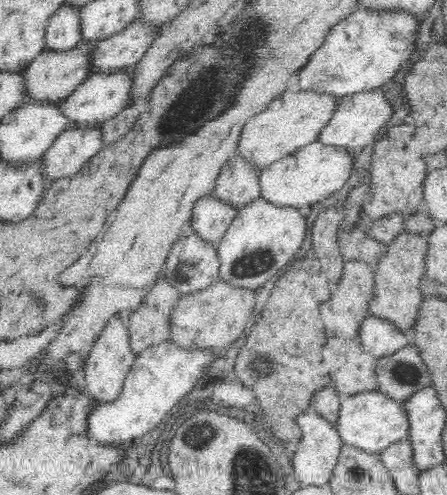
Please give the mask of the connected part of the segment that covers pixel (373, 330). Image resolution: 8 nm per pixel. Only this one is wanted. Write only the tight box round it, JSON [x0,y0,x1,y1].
[358,315,408,358]

